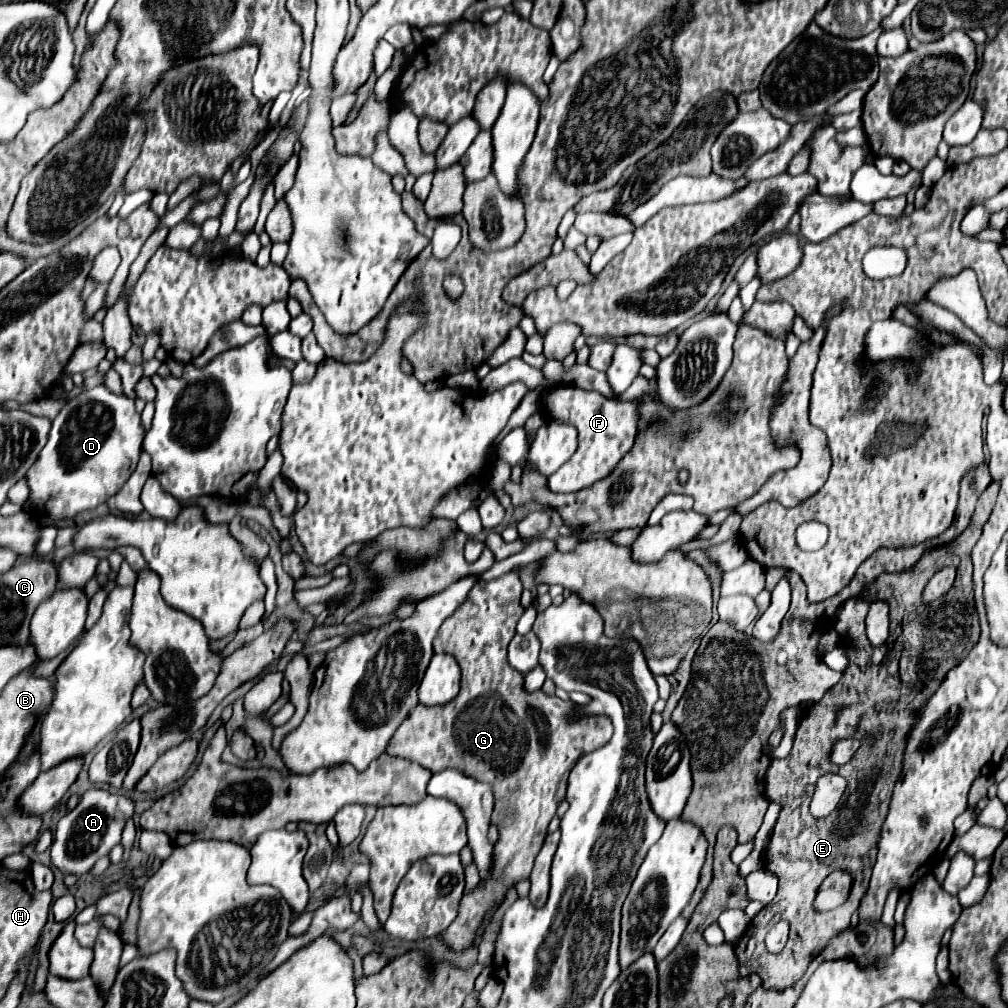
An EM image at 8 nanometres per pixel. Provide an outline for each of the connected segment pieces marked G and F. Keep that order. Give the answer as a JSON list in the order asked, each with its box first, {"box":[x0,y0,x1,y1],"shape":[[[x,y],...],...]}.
[{"box":[386,572,612,950],"shape":[[[508,572],[496,580],[484,582],[478,580],[470,590],[468,598],[456,608],[452,616],[444,620],[436,638],[434,652],[450,654],[462,668],[462,688],[458,696],[446,706],[422,706],[418,704],[408,718],[400,724],[386,752],[392,756],[400,756],[406,760],[414,760],[420,766],[426,766],[430,772],[458,768],[464,770],[466,776],[472,776],[480,782],[492,786],[496,796],[496,806],[492,814],[492,824],[500,828],[500,840],[494,850],[494,870],[492,880],[482,888],[474,888],[464,896],[460,904],[458,918],[442,932],[444,940],[456,950],[464,950],[472,946],[474,926],[478,926],[478,918],[482,918],[482,910],[490,910],[496,906],[506,892],[500,892],[500,878],[506,886],[516,884],[518,878],[528,878],[534,866],[534,858],[542,848],[546,838],[546,828],[556,814],[560,800],[566,796],[566,780],[572,766],[588,752],[604,746],[612,736],[612,722],[606,716],[580,716],[576,722],[570,722],[570,712],[574,712],[574,702],[564,702],[556,696],[548,696],[544,692],[526,692],[522,686],[522,674],[514,670],[506,660],[506,648],[516,634],[516,622],[520,620],[524,608],[520,606],[522,584],[516,572]]]},{"box":[542,386,636,492],"shape":[[[558,386],[546,392],[542,398],[542,414],[546,418],[558,418],[562,422],[570,422],[578,430],[580,446],[576,454],[566,462],[560,470],[556,470],[548,478],[548,486],[552,492],[578,492],[582,488],[592,486],[594,482],[606,478],[610,470],[620,462],[622,454],[630,450],[634,438],[636,438],[636,400],[634,402],[616,402],[610,398],[604,398],[598,392],[586,392],[580,388],[570,386]]]}]

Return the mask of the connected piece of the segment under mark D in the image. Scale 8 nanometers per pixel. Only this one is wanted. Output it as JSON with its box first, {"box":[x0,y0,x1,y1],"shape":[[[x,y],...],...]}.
{"box":[26,386,144,518],"shape":[[[96,386],[82,394],[86,402],[100,402],[100,404],[66,404],[56,420],[52,422],[52,430],[48,436],[46,446],[40,450],[36,462],[30,466],[26,480],[30,486],[30,502],[36,508],[44,508],[52,518],[74,518],[76,512],[96,508],[104,504],[110,496],[114,496],[130,474],[136,470],[140,452],[142,452],[142,438],[144,430],[140,426],[140,414],[134,410],[134,400],[126,396],[112,394],[106,386]]]}

